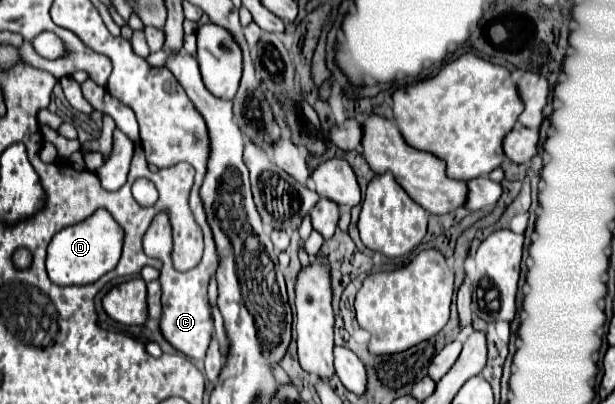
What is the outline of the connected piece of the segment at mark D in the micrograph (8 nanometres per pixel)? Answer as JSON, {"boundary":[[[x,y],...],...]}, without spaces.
{"boundary":[[[98,210],[88,220],[60,230],[48,246],[46,268],[48,268],[50,280],[58,286],[96,282],[98,278],[102,278],[106,272],[110,272],[116,266],[122,252],[122,236],[124,234],[120,226],[106,210]]]}

